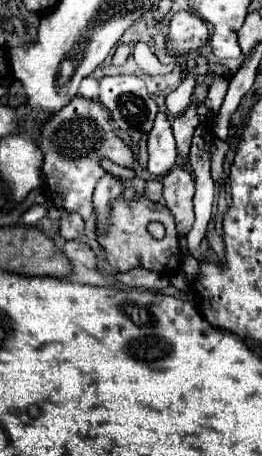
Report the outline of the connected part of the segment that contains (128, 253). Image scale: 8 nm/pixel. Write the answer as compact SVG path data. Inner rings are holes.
M121 196L113 202L113 212L111 212L111 222L109 230L105 236L97 238L99 244L107 252L107 262L117 270L117 272L127 272L131 268L147 268L153 272L163 272L163 274L175 274L177 272L177 258L181 256L181 248L177 246L177 230L175 230L175 218L171 210L161 204L153 202L149 198L135 196L133 202L125 202ZM149 222L161 222L167 230L163 240L153 240L153 236L147 230Z

